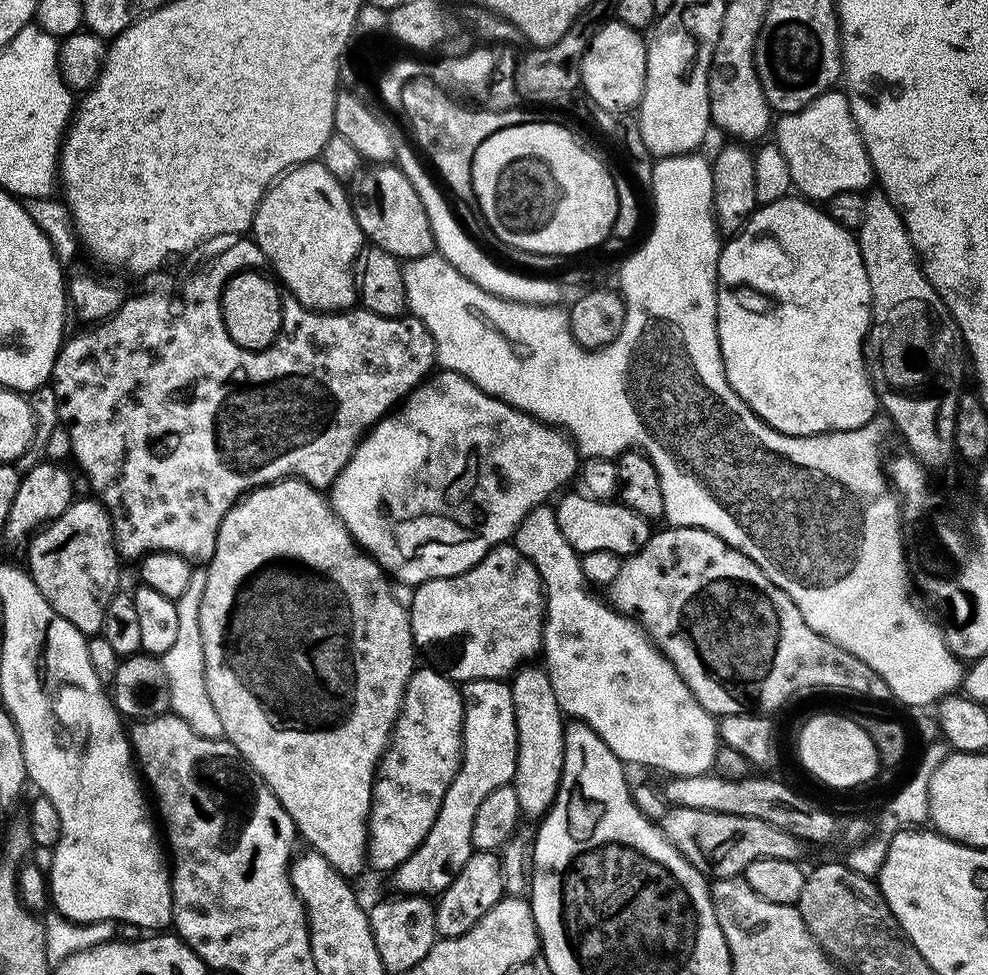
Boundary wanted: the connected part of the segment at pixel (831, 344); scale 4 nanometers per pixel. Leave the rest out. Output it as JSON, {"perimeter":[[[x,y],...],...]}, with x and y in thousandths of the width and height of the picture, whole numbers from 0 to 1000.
{"perimeter":[[[799,199],[787,207],[768,210],[753,233],[744,242],[732,247],[725,278],[725,337],[733,383],[743,404],[747,404],[747,408],[751,408],[751,412],[755,412],[755,416],[759,416],[759,421],[763,421],[763,425],[783,441],[797,447],[826,447],[830,443],[868,441],[888,430],[887,401],[883,398],[881,382],[877,376],[877,346],[882,330],[881,289],[877,285],[870,252],[865,241],[859,235],[848,232],[848,228],[844,228],[833,212],[809,200]]]}

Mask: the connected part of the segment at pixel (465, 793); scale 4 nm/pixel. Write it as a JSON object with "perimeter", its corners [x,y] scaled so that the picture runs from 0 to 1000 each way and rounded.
{"perimeter":[[[476,697],[469,703],[470,716],[470,766],[466,773],[466,788],[461,798],[455,802],[451,810],[451,818],[447,818],[447,827],[443,831],[443,839],[439,839],[439,847],[435,847],[435,855],[396,895],[397,907],[405,917],[415,919],[428,919],[432,921],[444,920],[464,901],[464,892],[476,884],[479,876],[478,861],[476,854],[480,851],[480,839],[484,836],[484,827],[504,806],[512,806],[522,799],[522,770],[526,764],[526,756],[522,750],[522,733],[520,732],[520,716],[518,715],[517,701],[509,697]]]}

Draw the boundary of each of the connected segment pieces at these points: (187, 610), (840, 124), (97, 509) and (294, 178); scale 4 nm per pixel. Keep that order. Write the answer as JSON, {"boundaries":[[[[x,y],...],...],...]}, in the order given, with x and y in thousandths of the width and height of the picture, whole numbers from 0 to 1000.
{"boundaries":[[[[195,582],[192,601],[188,601],[188,609],[178,616],[180,622],[180,654],[176,663],[168,667],[164,675],[166,686],[172,699],[174,720],[173,729],[183,734],[202,755],[226,756],[225,739],[217,732],[217,724],[213,724],[213,712],[209,712],[209,695],[206,694],[206,672],[204,671],[204,650],[200,642],[200,630],[204,622],[204,609],[209,605],[210,586],[205,582]]],[[[853,93],[834,94],[820,109],[790,118],[783,127],[783,147],[796,158],[805,196],[819,206],[837,207],[852,195],[869,197],[884,188],[883,167]]],[[[74,512],[63,528],[39,543],[26,559],[26,586],[38,601],[38,605],[43,605],[43,613],[47,613],[51,622],[55,622],[57,629],[67,634],[67,638],[71,638],[71,642],[85,649],[86,653],[100,649],[103,634],[107,634],[107,622],[111,622],[111,613],[115,613],[122,602],[121,578],[123,579],[123,571],[117,564],[117,550],[113,546],[111,527],[100,513],[88,512]]],[[[323,166],[301,168],[267,198],[255,225],[254,245],[269,261],[276,280],[284,292],[303,312],[320,320],[346,320],[361,311],[361,271],[370,253],[368,237],[358,224],[354,197],[351,192]]]]}

